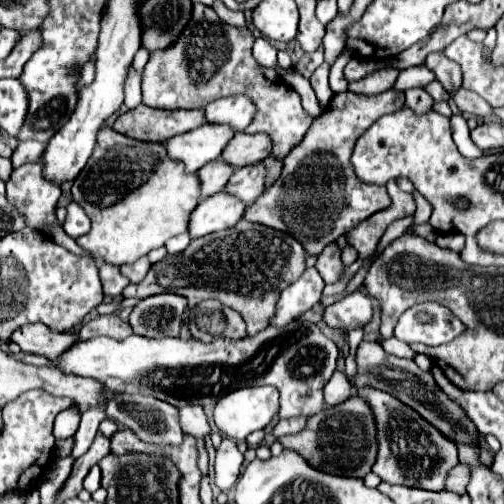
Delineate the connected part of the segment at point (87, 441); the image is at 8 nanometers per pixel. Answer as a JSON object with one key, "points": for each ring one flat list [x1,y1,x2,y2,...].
{"points":[[95,404,93,410,85,412,85,418,81,418,81,426,75,432,75,448,73,448,73,456,79,458,81,454,85,454,89,450,89,446,93,444,93,438,97,434,99,422,105,420,105,404]]}

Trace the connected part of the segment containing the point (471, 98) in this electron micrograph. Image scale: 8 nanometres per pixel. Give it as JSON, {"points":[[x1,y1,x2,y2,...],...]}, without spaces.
{"points":[[463,86,451,94,451,98,455,100,457,108,465,114,471,114,471,116,479,116,479,118,493,118,493,112,491,112,491,106,481,100,475,92,471,90,465,90]]}

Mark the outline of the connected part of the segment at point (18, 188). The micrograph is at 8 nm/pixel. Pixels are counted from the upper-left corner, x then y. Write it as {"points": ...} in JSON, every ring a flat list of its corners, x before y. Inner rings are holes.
{"points":[[41,162,23,164,13,170,7,180,5,196,13,206,17,206,21,216,25,216,29,228,43,232,45,226,59,226,55,206,61,196,61,188,43,178]]}

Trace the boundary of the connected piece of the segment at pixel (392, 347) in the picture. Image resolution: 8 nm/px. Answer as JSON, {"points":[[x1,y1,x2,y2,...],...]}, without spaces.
{"points":[[393,336,393,338,389,338,389,340,383,340,383,342,381,342,381,346,383,346,383,350,385,350,387,354,399,356,399,358,415,358,415,352,413,352,405,342,397,340,395,336]]}

